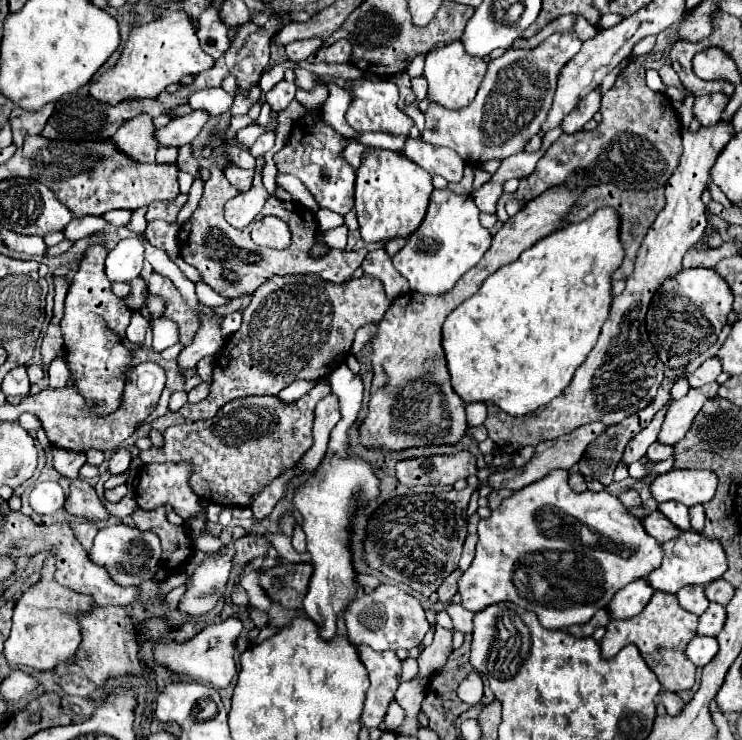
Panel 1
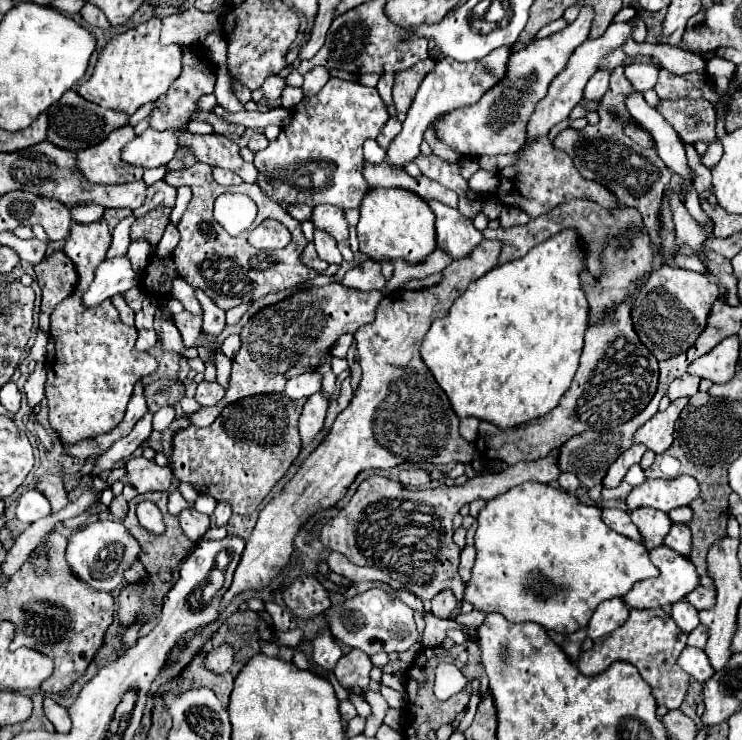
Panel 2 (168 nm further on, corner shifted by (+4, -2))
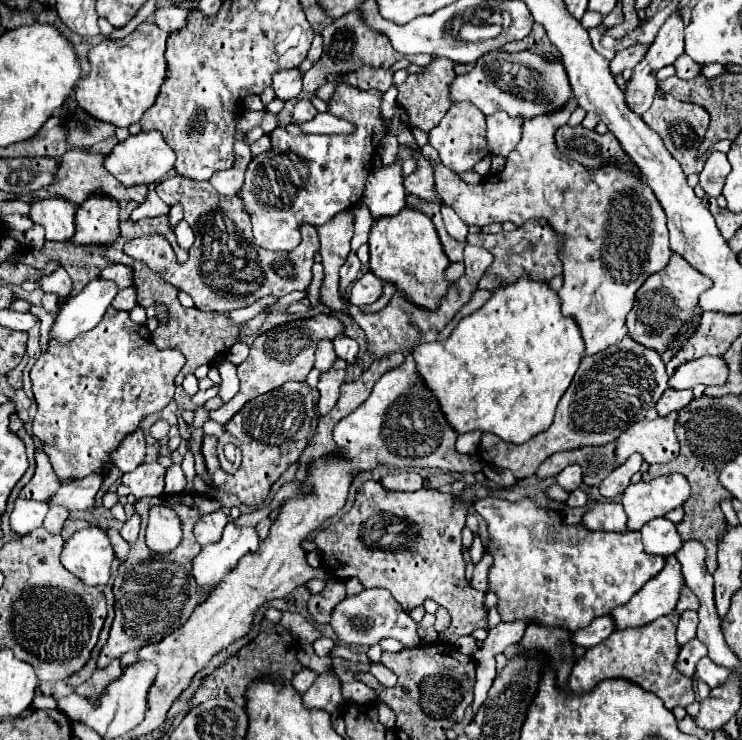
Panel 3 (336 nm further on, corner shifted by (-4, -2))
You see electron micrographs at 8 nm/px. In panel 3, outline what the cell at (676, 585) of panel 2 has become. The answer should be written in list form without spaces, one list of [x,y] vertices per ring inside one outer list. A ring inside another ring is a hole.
[[[675,554],[665,558],[665,568],[631,598],[631,602],[613,610],[611,616],[617,622],[617,628],[629,626],[645,626],[659,616],[667,616],[675,610],[679,594],[685,586],[681,564]]]

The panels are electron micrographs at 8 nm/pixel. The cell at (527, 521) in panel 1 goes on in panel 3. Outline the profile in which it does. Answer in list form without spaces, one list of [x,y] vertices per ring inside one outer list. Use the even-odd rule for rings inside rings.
[[[489,496],[475,502],[473,510],[481,514],[489,526],[487,552],[491,552],[495,560],[489,570],[489,592],[497,594],[497,610],[503,622],[527,620],[541,626],[557,626],[577,632],[587,628],[593,618],[609,614],[613,608],[629,602],[651,578],[663,570],[665,564],[661,556],[651,556],[643,550],[639,532],[593,532],[581,522],[567,524],[561,512],[549,506],[539,506],[533,498],[509,502]]]

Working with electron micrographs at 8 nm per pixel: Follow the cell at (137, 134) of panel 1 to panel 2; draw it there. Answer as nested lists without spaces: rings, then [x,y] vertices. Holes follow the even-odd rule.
[[[121,126],[113,130],[103,142],[87,148],[87,150],[77,150],[77,170],[95,184],[127,184],[127,182],[137,182],[143,176],[143,168],[129,166],[121,160],[121,148],[135,138],[135,132],[131,126]]]

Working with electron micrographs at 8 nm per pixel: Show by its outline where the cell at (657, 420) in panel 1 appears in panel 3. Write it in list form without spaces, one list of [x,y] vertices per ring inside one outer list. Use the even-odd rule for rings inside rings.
[[[633,454],[631,458],[627,458],[627,462],[623,462],[619,468],[615,468],[599,486],[599,492],[605,496],[605,498],[615,498],[617,494],[621,494],[627,486],[629,486],[629,480],[635,472],[639,472],[643,464],[643,456],[641,454]]]

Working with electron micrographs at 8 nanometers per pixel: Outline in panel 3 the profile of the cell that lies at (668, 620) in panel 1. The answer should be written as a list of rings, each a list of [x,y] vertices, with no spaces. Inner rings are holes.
[[[663,616],[657,618],[651,624],[639,626],[639,628],[625,628],[615,630],[607,640],[597,644],[595,648],[589,648],[583,658],[579,658],[571,670],[569,676],[569,690],[571,692],[589,692],[595,688],[597,682],[605,678],[627,678],[639,686],[643,686],[649,692],[655,692],[665,708],[673,710],[675,706],[689,706],[695,702],[695,690],[693,690],[693,678],[683,676],[675,668],[675,660],[679,656],[681,646],[675,638],[675,624]]]

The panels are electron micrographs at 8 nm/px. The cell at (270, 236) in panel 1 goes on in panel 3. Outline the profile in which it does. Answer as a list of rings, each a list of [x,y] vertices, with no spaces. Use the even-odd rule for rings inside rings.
[[[341,82],[331,100],[327,102],[329,114],[347,120],[353,124],[353,132],[349,134],[301,134],[291,136],[283,128],[271,132],[271,150],[255,156],[245,174],[245,184],[239,196],[243,198],[249,214],[253,216],[253,236],[255,244],[267,250],[293,250],[301,242],[299,224],[307,222],[313,226],[325,224],[335,214],[349,210],[351,206],[361,202],[365,180],[371,172],[371,162],[377,152],[377,144],[387,134],[385,120],[381,118],[381,102],[383,94],[379,90],[359,90],[347,82]]]

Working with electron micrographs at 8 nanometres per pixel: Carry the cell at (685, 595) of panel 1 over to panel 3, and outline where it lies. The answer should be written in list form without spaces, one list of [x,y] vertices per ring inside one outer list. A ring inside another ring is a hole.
[[[695,610],[681,612],[679,624],[677,624],[677,642],[683,646],[689,640],[693,640],[697,636],[697,626],[699,626],[699,616]]]

